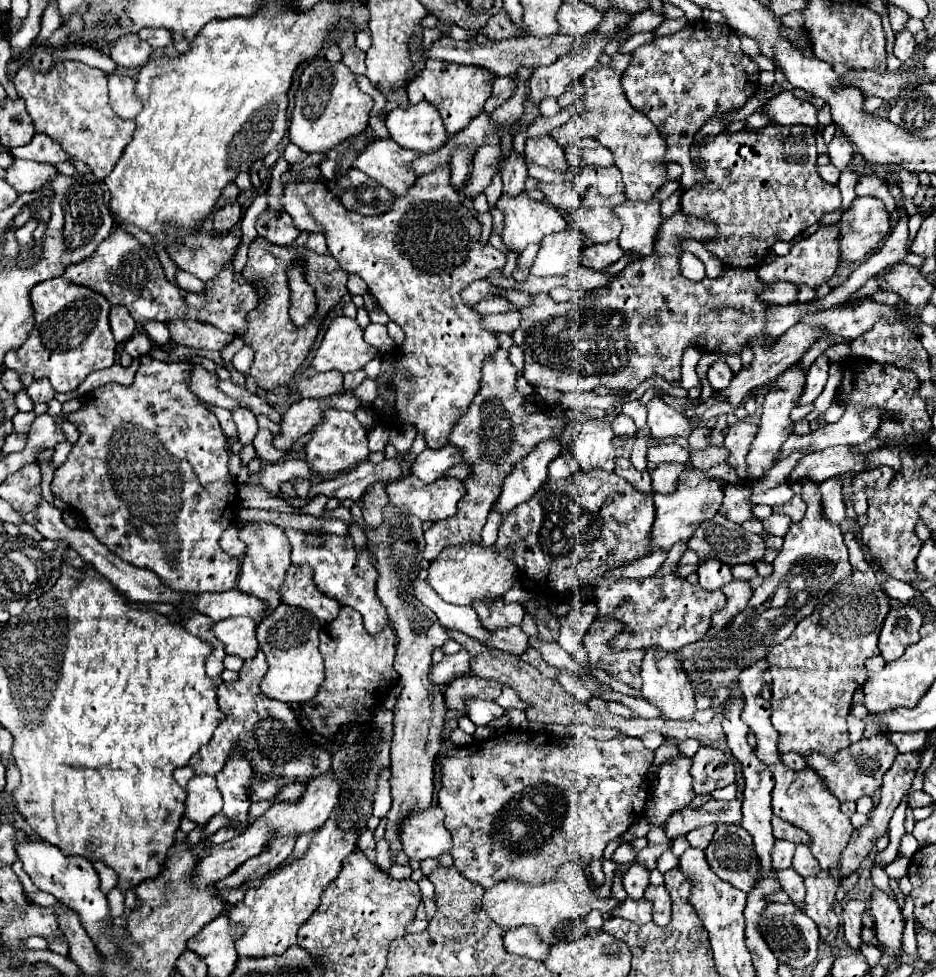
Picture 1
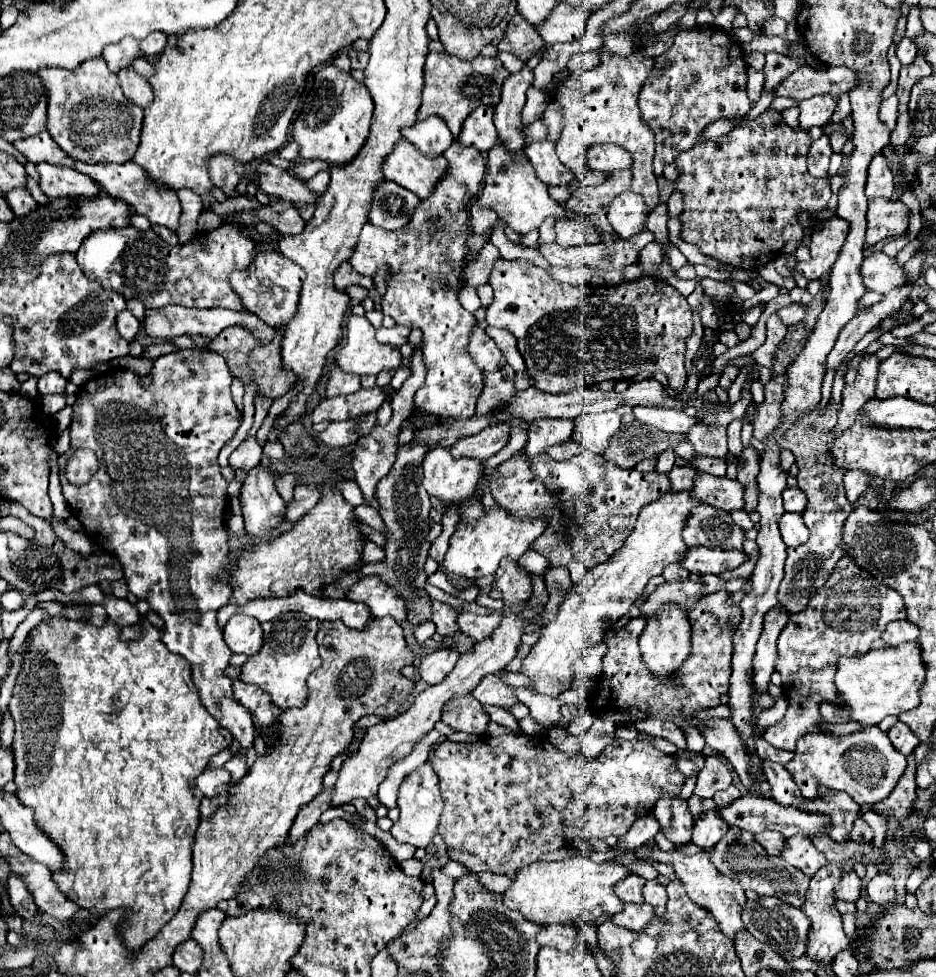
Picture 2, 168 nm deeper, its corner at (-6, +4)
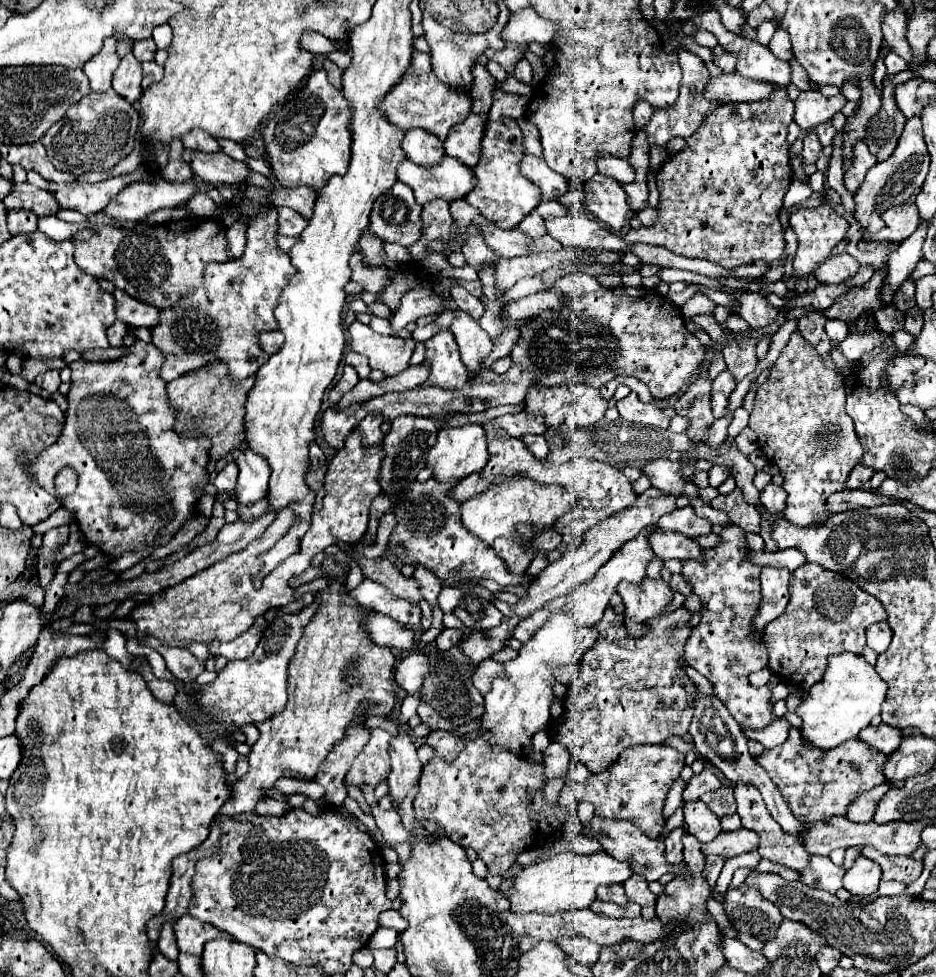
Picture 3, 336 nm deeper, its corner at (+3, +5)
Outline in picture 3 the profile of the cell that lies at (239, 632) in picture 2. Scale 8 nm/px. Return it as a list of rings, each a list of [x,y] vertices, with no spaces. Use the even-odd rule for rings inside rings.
[[[261,615],[255,619],[255,623],[251,625],[251,631],[245,631],[243,635],[235,637],[233,641],[225,641],[217,645],[217,653],[223,655],[225,659],[233,661],[233,659],[247,659],[253,655],[263,629],[267,627],[267,619]]]

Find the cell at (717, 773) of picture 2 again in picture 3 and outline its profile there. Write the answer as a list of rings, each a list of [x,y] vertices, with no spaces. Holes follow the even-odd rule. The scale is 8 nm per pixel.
[[[705,767],[699,775],[693,775],[693,777],[691,777],[689,785],[687,785],[685,791],[683,791],[683,801],[685,801],[685,803],[687,803],[687,801],[697,801],[703,793],[715,791],[715,789],[719,789],[719,787],[721,787],[721,781],[717,779],[717,775],[715,775],[709,767]]]

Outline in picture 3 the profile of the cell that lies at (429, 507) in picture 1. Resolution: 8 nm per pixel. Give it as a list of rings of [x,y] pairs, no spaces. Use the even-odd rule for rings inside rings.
[[[463,425],[459,429],[443,427],[437,435],[437,443],[431,447],[427,455],[425,467],[433,471],[433,479],[439,483],[455,483],[465,479],[467,475],[481,471],[487,463],[487,441],[483,439],[483,427],[481,425]]]

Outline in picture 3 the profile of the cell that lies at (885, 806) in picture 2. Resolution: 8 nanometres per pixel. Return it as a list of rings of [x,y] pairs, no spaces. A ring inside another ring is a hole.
[[[883,783],[867,793],[863,793],[859,799],[855,799],[851,803],[851,807],[847,809],[847,819],[849,821],[855,821],[855,823],[863,823],[863,821],[871,821],[873,819],[873,813],[875,813],[875,807],[879,803],[879,799],[891,789],[891,783]]]

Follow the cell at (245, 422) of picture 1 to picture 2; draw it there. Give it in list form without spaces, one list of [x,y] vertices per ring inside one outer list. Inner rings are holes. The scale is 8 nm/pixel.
[[[248,436],[242,446],[238,446],[234,450],[234,454],[230,454],[230,466],[234,470],[252,470],[254,466],[260,464],[262,458],[262,448],[258,446],[254,436]]]

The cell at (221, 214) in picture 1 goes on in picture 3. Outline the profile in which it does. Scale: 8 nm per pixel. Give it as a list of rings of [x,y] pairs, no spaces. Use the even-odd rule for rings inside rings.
[[[189,131],[187,135],[183,135],[183,145],[185,149],[189,151],[201,151],[201,153],[219,153],[221,151],[221,145],[217,143],[217,139],[209,137],[205,131]]]

